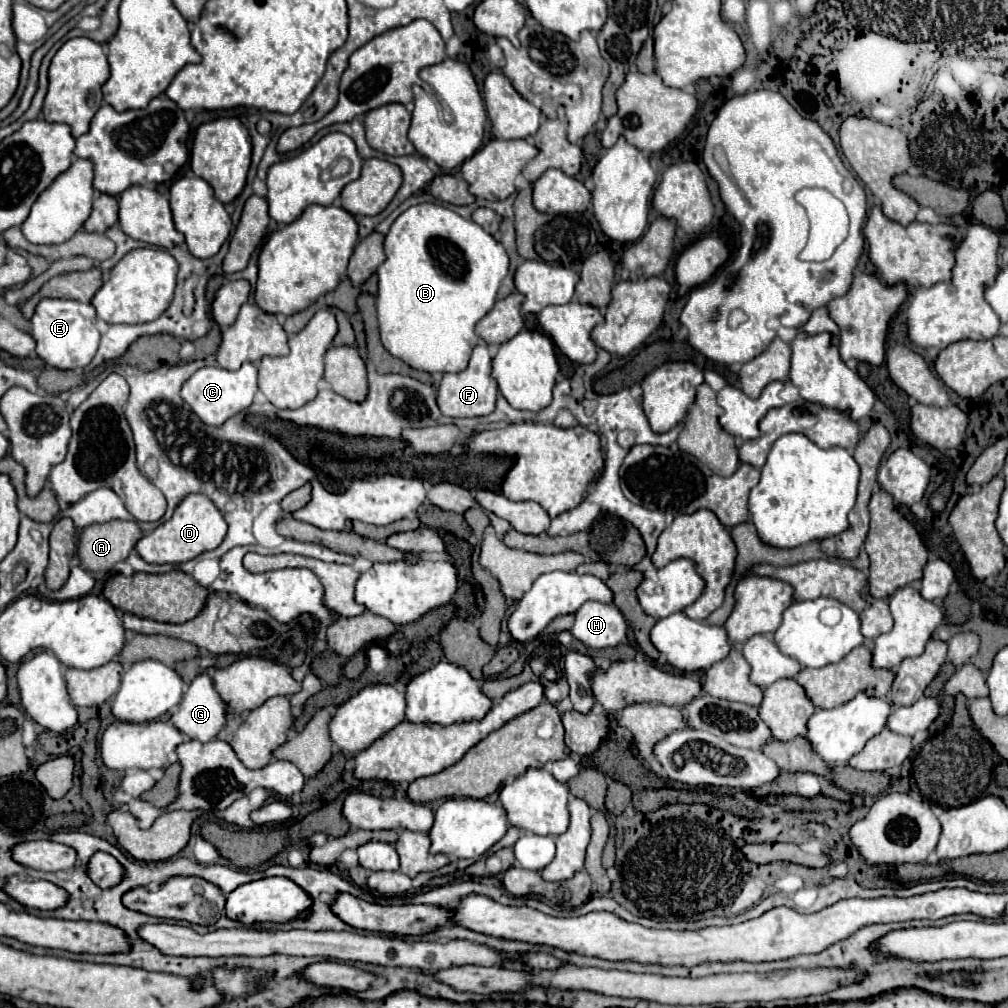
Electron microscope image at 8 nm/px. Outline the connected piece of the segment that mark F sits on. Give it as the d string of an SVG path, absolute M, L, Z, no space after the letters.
M479 342L473 348L469 366L457 374L443 374L443 380L437 390L437 406L443 416L449 418L469 418L469 416L487 416L495 410L497 400L497 382L491 376L491 356L485 342Z

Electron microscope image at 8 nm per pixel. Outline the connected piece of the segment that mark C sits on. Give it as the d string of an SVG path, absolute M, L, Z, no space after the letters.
M245 362L239 370L231 372L219 366L199 368L181 388L181 398L191 406L191 410L209 426L223 426L231 416L251 406L257 392L257 366Z

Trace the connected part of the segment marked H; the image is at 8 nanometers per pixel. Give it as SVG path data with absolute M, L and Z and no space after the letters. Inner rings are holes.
M585 602L575 612L571 634L589 648L609 648L625 642L627 622L615 604Z

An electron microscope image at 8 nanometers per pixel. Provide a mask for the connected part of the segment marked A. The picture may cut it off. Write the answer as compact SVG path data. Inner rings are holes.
M111 520L87 526L79 540L81 566L89 572L109 572L117 562L125 560L141 538L137 522Z

